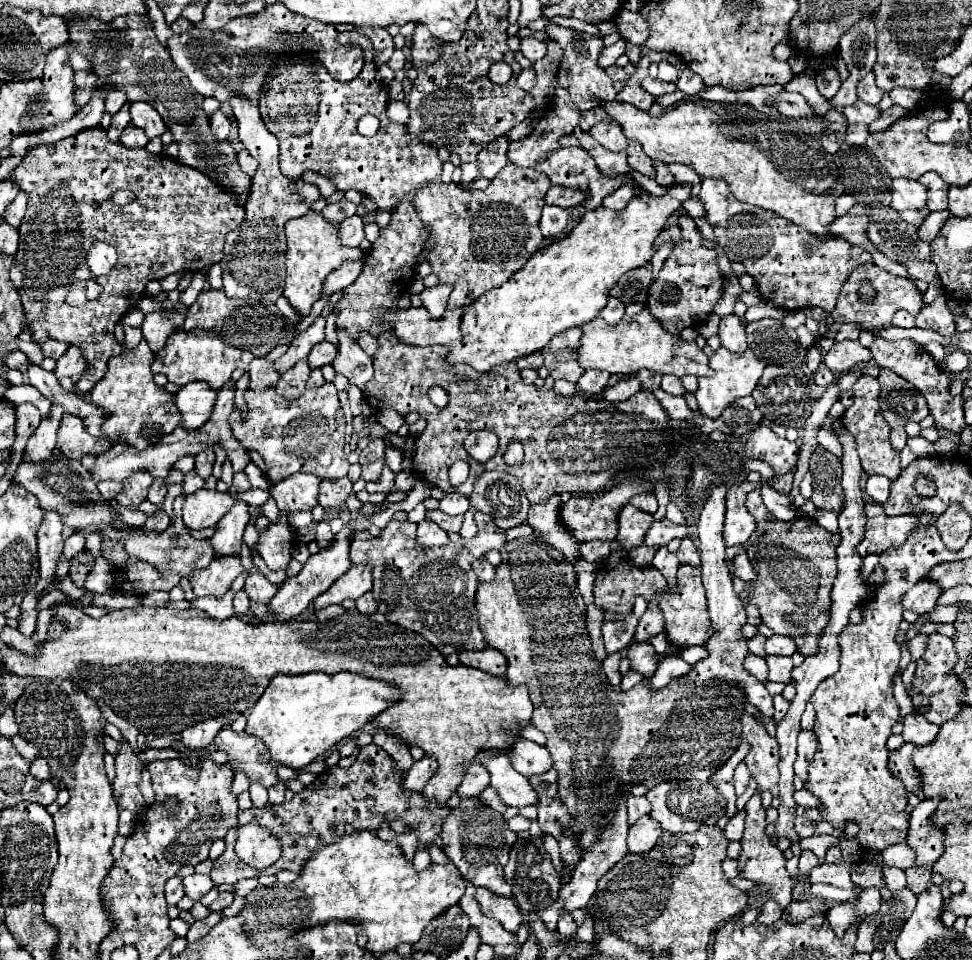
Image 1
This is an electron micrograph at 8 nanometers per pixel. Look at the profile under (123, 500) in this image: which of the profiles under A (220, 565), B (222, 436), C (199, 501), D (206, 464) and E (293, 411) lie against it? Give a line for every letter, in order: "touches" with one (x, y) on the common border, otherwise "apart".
A: apart
B: touches (139, 471)
C: apart
D: apart
E: apart

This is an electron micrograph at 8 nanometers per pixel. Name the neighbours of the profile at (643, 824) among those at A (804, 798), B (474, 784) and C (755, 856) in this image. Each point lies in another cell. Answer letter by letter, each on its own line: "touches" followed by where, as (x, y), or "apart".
A: apart
B: apart
C: apart

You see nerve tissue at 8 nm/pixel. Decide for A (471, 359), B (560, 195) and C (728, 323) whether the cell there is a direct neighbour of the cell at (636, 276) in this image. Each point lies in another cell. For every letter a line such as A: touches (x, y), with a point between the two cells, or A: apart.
A: touches (626, 273)
B: apart
C: apart

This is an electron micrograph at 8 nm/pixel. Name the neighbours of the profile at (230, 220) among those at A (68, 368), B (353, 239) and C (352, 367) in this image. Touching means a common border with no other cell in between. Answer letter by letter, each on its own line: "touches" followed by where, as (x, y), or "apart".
A: touches (84, 355)
B: apart
C: apart

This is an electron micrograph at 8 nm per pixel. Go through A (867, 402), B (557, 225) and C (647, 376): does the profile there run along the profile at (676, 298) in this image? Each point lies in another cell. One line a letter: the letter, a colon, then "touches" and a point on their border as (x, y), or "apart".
A: apart
B: apart
C: apart

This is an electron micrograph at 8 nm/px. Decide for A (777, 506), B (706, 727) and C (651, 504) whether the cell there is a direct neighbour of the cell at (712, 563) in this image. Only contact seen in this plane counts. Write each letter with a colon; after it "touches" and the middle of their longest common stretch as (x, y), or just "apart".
A: apart
B: touches (720, 679)
C: apart

